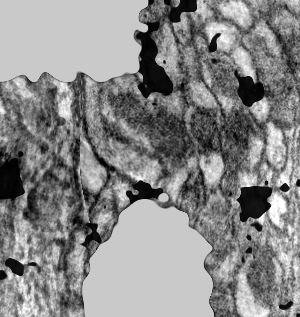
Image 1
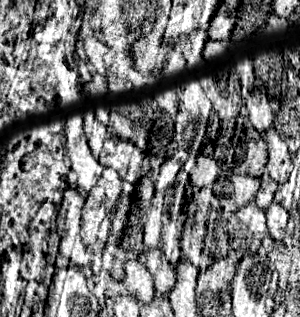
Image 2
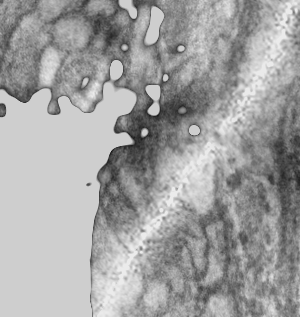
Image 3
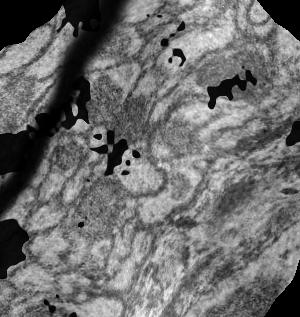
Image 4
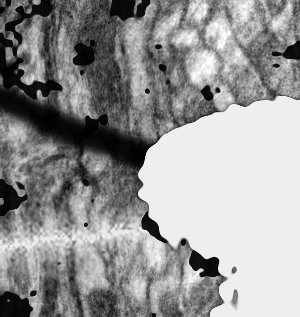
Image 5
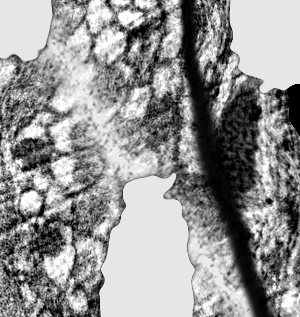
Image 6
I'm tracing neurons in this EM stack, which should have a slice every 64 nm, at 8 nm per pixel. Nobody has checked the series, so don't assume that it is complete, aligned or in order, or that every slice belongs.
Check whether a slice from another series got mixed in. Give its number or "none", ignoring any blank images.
none

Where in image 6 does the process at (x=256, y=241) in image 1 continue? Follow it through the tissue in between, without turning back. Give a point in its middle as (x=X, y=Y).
(x=58, y=207)

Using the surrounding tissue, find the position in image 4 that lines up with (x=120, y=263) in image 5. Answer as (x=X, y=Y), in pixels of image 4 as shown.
(x=80, y=282)

